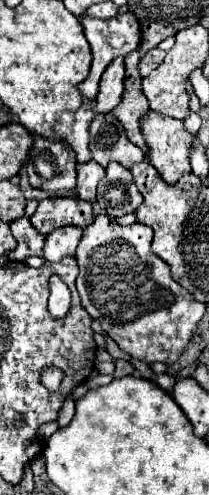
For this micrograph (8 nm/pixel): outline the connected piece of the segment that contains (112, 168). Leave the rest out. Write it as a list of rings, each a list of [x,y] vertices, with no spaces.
[[[112,162],[106,168],[106,176],[98,184],[96,202],[102,214],[120,218],[124,214],[136,212],[136,208],[142,204],[142,194],[138,192],[130,170],[126,170],[122,164]]]

